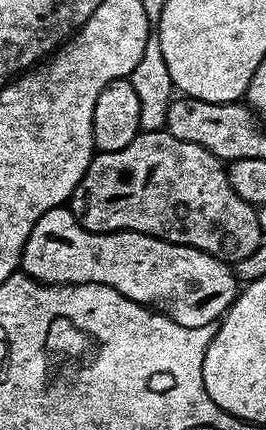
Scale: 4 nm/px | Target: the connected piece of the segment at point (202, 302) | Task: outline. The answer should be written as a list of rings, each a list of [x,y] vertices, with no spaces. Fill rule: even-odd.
[[[61,206],[46,210],[20,256],[23,275],[42,284],[101,284],[118,290],[127,300],[133,300],[153,309],[174,321],[178,326],[208,328],[223,317],[238,295],[236,273],[225,261],[185,244],[171,244],[141,232],[91,232],[83,228],[72,213],[71,207]]]

